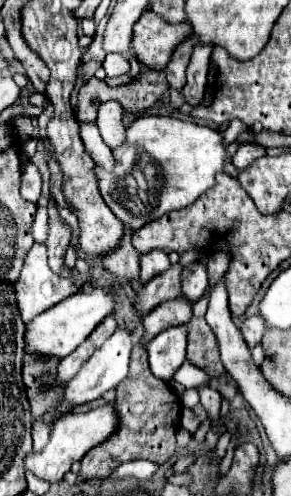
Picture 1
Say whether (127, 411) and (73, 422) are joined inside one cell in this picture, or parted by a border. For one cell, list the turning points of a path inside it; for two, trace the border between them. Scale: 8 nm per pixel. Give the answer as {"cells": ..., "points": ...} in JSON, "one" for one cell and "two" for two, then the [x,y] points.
{"cells":"two","points":[[80,461],[90,449],[101,445],[118,431],[119,417],[114,403]]}

